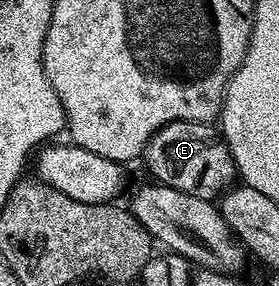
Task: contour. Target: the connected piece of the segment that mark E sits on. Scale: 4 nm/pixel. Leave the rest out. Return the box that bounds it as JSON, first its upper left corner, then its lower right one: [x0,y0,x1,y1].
[145,120,238,201]

